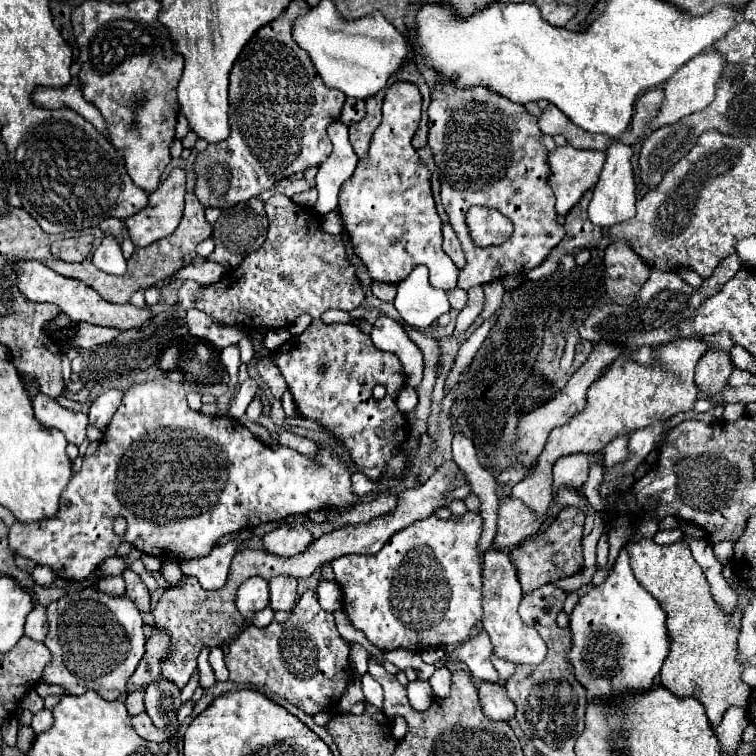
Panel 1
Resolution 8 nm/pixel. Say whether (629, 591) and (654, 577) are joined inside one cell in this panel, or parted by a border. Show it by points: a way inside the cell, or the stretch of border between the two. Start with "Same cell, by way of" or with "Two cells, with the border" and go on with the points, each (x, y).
Two cells, with the border (623, 549), (628, 553), (637, 583), (647, 588), (648, 592), (658, 600), (664, 612), (666, 612), (666, 628), (670, 637), (670, 651), (662, 664)

